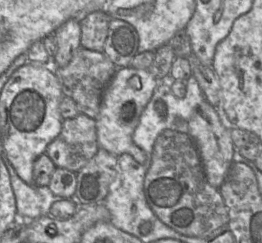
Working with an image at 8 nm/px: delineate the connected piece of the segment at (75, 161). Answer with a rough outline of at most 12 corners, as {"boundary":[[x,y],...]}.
{"boundary":[[95,119],[63,120],[45,154],[77,173],[98,149]]}

